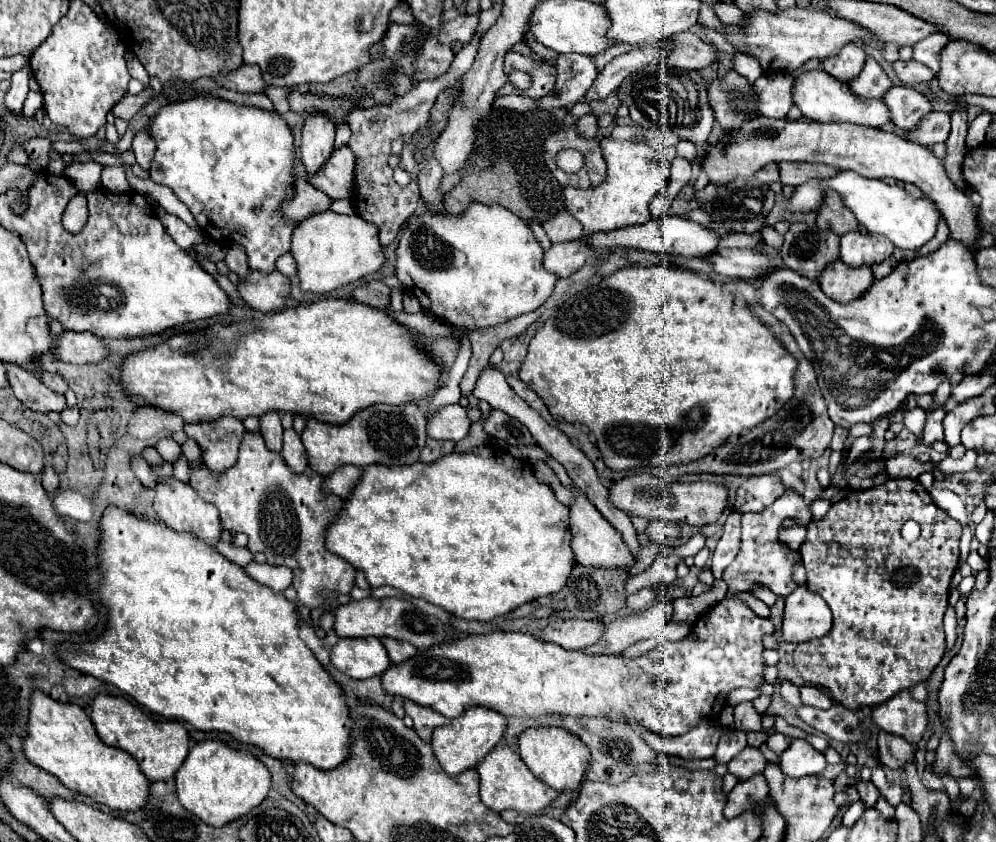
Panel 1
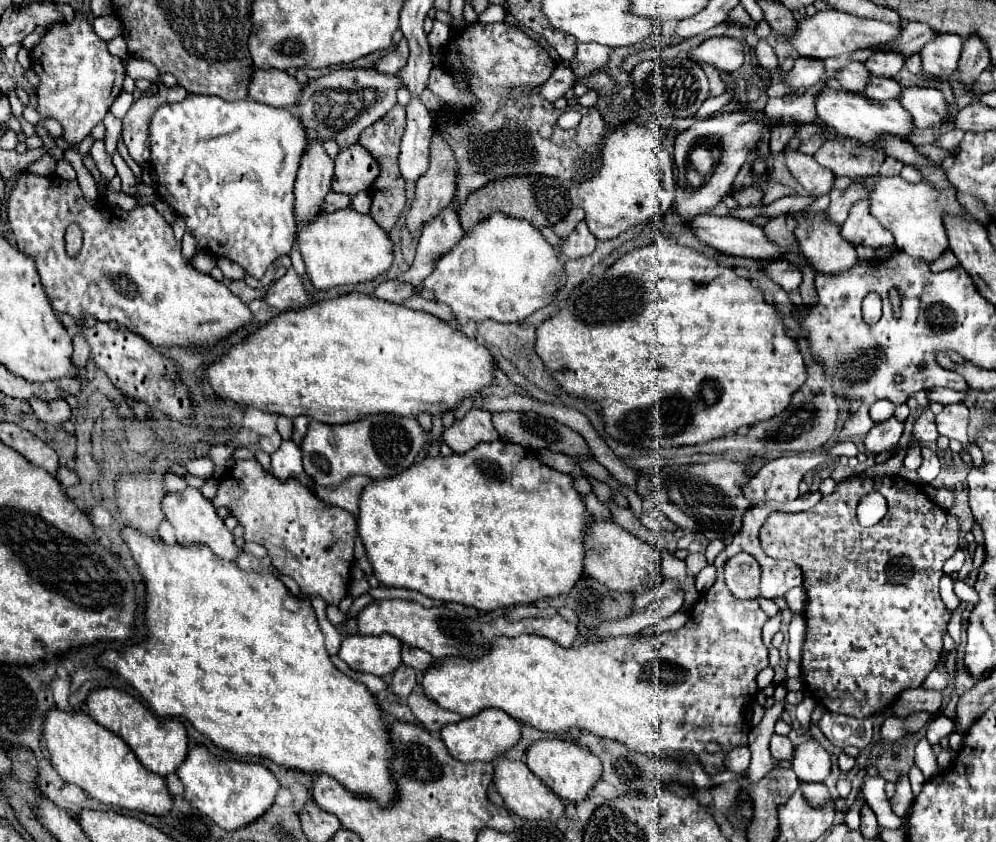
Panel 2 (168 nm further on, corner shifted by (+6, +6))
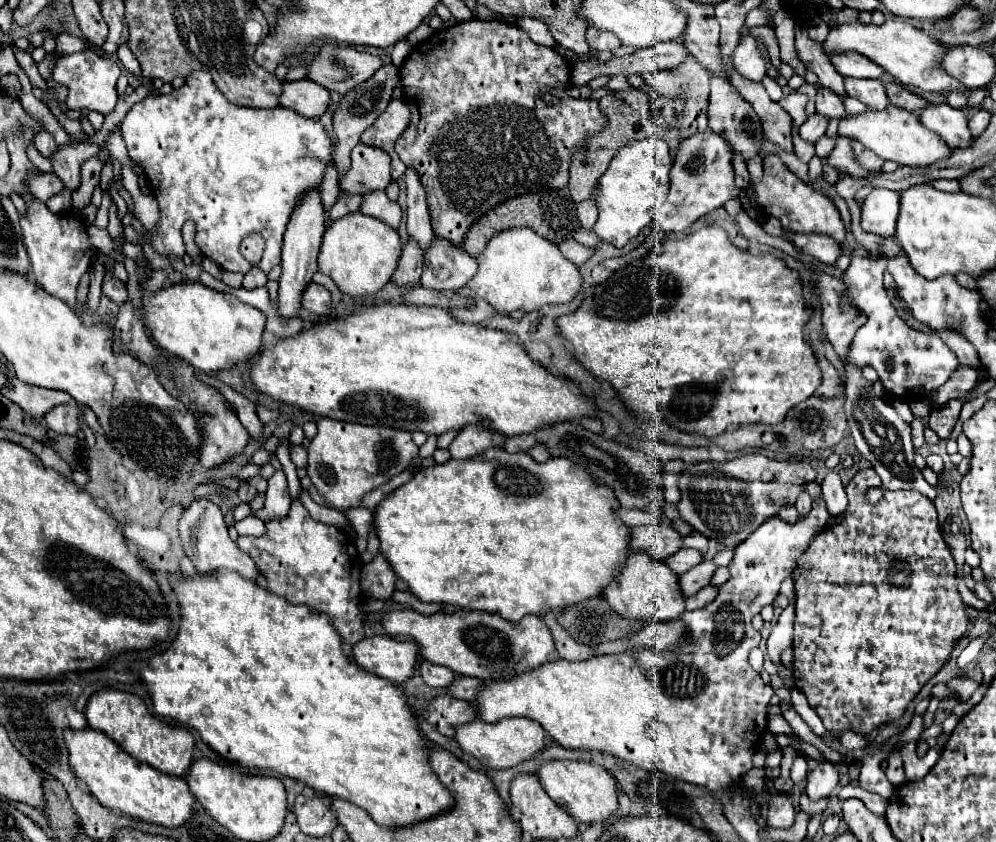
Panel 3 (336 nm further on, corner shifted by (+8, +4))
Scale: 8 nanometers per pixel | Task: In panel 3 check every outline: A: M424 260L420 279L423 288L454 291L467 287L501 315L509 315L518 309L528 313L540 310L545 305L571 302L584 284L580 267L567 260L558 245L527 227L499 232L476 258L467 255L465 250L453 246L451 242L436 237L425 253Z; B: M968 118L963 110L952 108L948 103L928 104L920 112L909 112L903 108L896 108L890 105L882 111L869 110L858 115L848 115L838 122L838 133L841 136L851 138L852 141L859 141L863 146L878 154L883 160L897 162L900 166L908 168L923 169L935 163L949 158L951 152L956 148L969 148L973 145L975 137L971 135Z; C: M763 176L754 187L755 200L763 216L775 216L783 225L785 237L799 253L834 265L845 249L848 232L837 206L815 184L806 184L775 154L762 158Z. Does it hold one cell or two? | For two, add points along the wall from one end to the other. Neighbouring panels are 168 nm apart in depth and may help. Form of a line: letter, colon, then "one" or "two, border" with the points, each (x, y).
A: two, border (476, 258), (478, 269), (466, 284), (467, 286)
B: two, border (920, 112), (919, 118), (921, 122), (954, 148)
C: two, border (785, 231), (797, 233), (822, 232), (833, 236), (843, 244)

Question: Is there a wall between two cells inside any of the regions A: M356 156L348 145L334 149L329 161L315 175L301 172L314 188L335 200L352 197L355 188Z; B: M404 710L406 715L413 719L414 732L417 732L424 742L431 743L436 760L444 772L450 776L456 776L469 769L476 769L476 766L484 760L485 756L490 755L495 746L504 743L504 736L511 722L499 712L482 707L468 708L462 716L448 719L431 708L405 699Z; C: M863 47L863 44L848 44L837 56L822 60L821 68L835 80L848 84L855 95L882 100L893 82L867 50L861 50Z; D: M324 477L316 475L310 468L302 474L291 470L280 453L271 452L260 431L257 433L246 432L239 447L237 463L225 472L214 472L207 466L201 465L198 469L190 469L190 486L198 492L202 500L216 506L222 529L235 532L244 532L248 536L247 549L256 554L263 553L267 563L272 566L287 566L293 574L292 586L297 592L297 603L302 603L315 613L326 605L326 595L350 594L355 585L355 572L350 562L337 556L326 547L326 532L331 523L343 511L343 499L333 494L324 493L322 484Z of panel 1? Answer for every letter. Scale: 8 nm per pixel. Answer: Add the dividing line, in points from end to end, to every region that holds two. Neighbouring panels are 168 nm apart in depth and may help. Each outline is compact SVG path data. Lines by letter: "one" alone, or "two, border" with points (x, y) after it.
A: one
B: two, border (451, 719), (446, 725), (441, 725), (432, 732), (431, 742)
C: two, border (868, 55), (862, 69), (848, 84)
D: one

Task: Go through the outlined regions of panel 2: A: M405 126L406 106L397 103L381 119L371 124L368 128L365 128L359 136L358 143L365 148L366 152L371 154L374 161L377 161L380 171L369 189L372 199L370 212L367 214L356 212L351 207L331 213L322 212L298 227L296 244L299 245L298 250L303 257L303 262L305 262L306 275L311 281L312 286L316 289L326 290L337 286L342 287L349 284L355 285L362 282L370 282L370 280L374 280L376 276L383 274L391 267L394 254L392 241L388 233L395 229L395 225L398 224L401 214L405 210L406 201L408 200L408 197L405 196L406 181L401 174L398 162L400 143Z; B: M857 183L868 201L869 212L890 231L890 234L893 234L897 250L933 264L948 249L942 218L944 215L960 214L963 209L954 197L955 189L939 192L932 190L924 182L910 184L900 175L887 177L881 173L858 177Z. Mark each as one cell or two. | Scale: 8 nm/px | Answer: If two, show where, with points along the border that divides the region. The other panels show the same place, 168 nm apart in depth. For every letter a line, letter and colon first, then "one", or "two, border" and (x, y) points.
A: two, border (368, 213), (377, 224), (387, 233)
B: one

